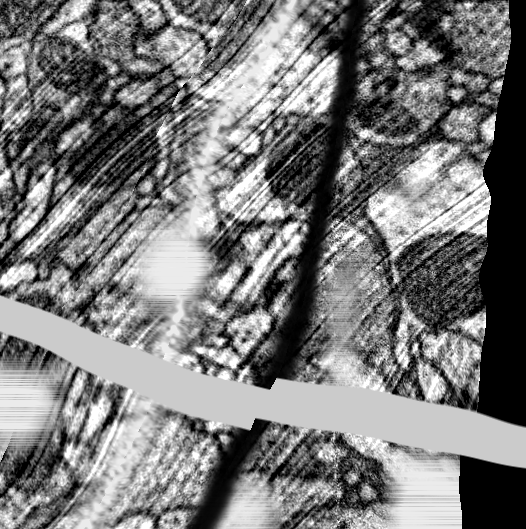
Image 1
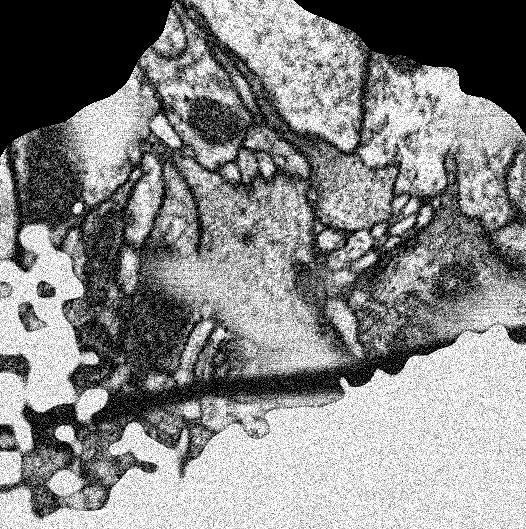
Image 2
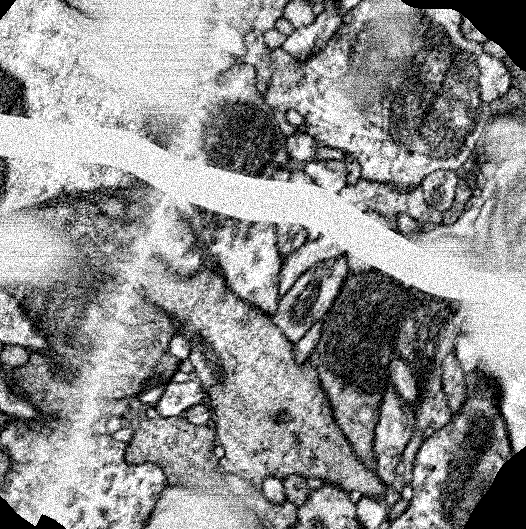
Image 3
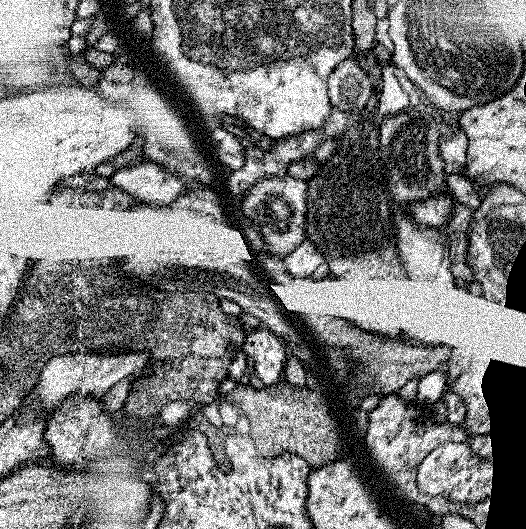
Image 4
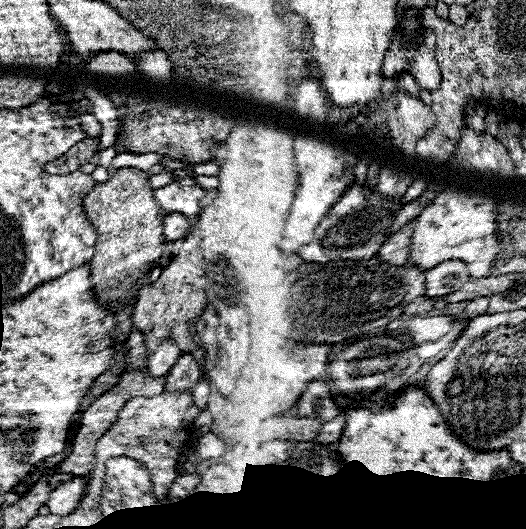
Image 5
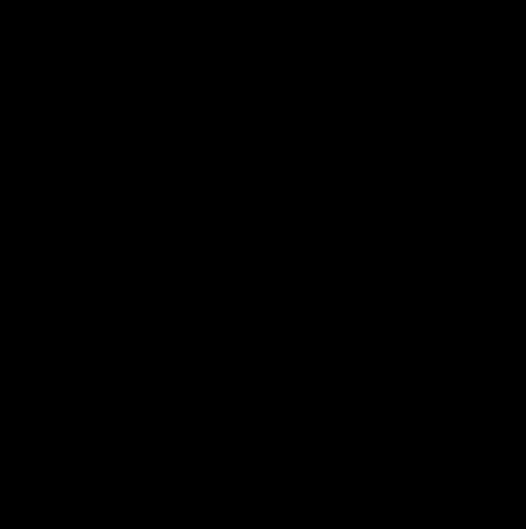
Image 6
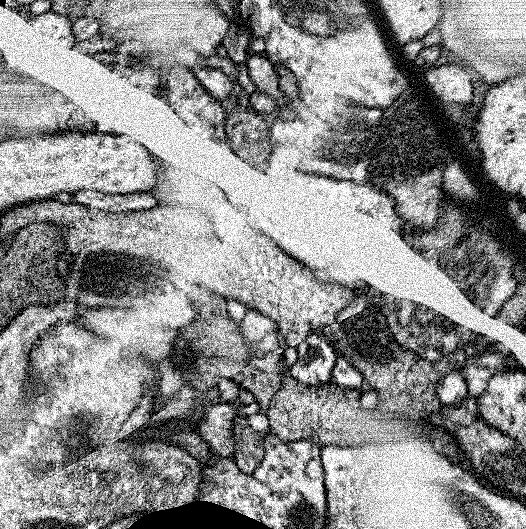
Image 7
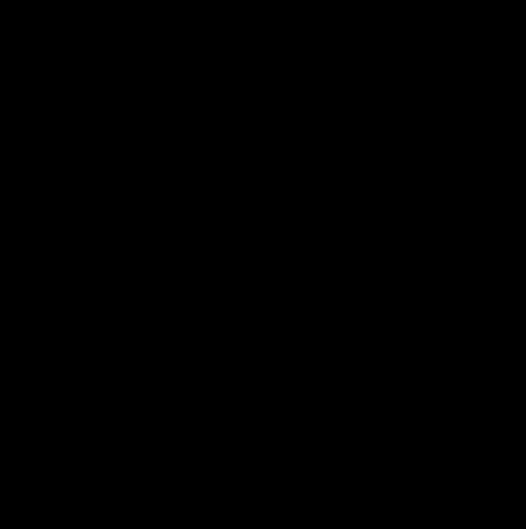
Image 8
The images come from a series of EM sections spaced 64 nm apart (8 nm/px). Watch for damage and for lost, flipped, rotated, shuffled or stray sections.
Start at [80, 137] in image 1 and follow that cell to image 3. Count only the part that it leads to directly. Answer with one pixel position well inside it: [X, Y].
[401, 377]

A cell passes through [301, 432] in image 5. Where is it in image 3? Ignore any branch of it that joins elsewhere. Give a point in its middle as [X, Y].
[440, 305]

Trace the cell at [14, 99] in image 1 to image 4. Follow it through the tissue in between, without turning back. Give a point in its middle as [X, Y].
[457, 184]

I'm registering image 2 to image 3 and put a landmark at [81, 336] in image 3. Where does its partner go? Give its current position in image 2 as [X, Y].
[433, 328]

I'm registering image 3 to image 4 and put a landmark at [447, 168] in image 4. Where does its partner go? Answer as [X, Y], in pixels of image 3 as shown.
[451, 359]

